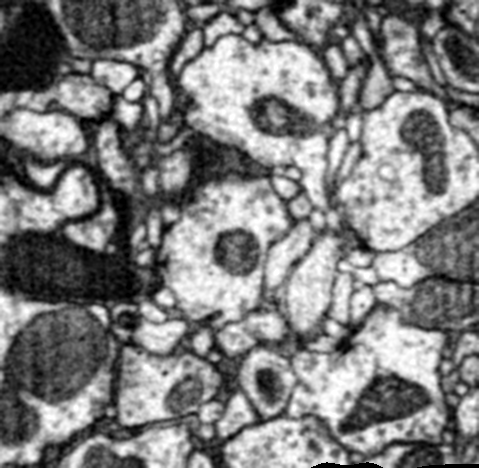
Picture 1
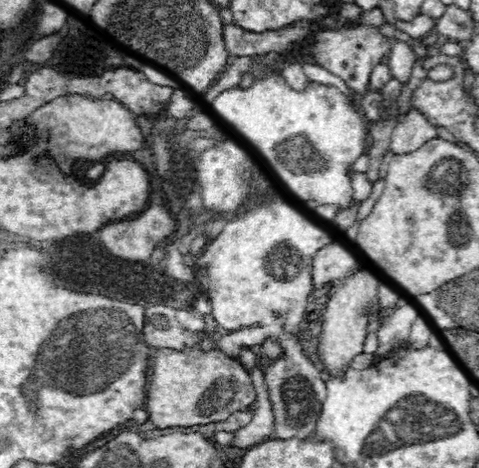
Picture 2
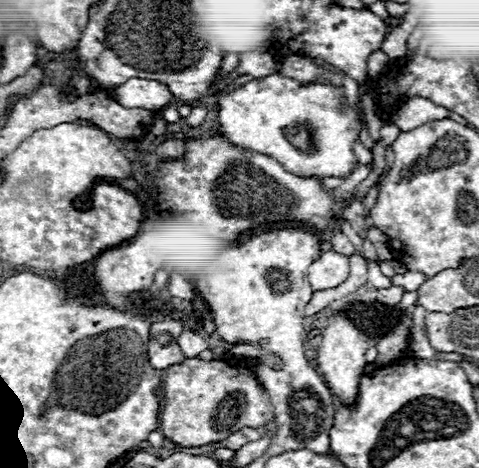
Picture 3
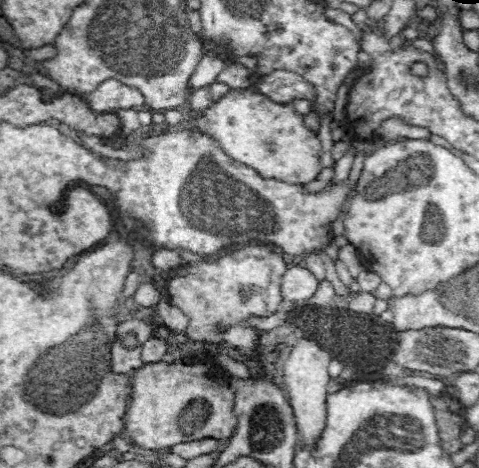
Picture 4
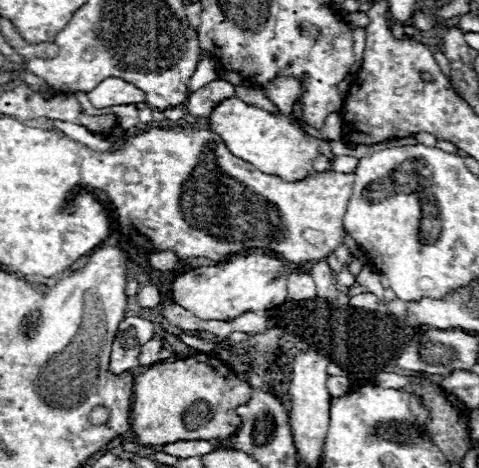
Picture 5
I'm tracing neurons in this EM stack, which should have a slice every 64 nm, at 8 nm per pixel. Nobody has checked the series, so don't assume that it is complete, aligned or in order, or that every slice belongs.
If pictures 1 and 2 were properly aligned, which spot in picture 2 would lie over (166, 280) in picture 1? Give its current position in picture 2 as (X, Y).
(203, 286)

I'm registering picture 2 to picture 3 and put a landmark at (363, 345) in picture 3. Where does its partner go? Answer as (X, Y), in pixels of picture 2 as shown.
(362, 337)

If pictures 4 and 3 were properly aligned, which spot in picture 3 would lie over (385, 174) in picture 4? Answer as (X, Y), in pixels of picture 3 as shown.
(414, 158)

